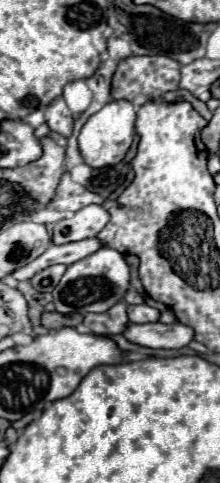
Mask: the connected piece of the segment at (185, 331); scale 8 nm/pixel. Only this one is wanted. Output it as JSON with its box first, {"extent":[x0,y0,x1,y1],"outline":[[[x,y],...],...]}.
{"extent":[125,323,193,349],"outline":[[[129,323],[125,329],[125,337],[133,343],[153,349],[183,349],[193,341],[193,329],[183,323],[147,323],[135,325]]]}

